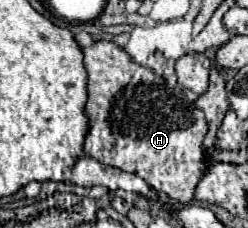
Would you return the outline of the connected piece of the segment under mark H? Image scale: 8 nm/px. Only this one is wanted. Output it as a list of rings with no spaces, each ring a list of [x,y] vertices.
[[[100,40],[82,52],[88,72],[88,102],[84,106],[88,134],[84,154],[102,164],[134,172],[172,200],[188,204],[194,198],[198,180],[208,170],[202,148],[206,134],[202,110],[186,102],[178,86],[170,88],[156,72],[132,62],[114,42]]]

